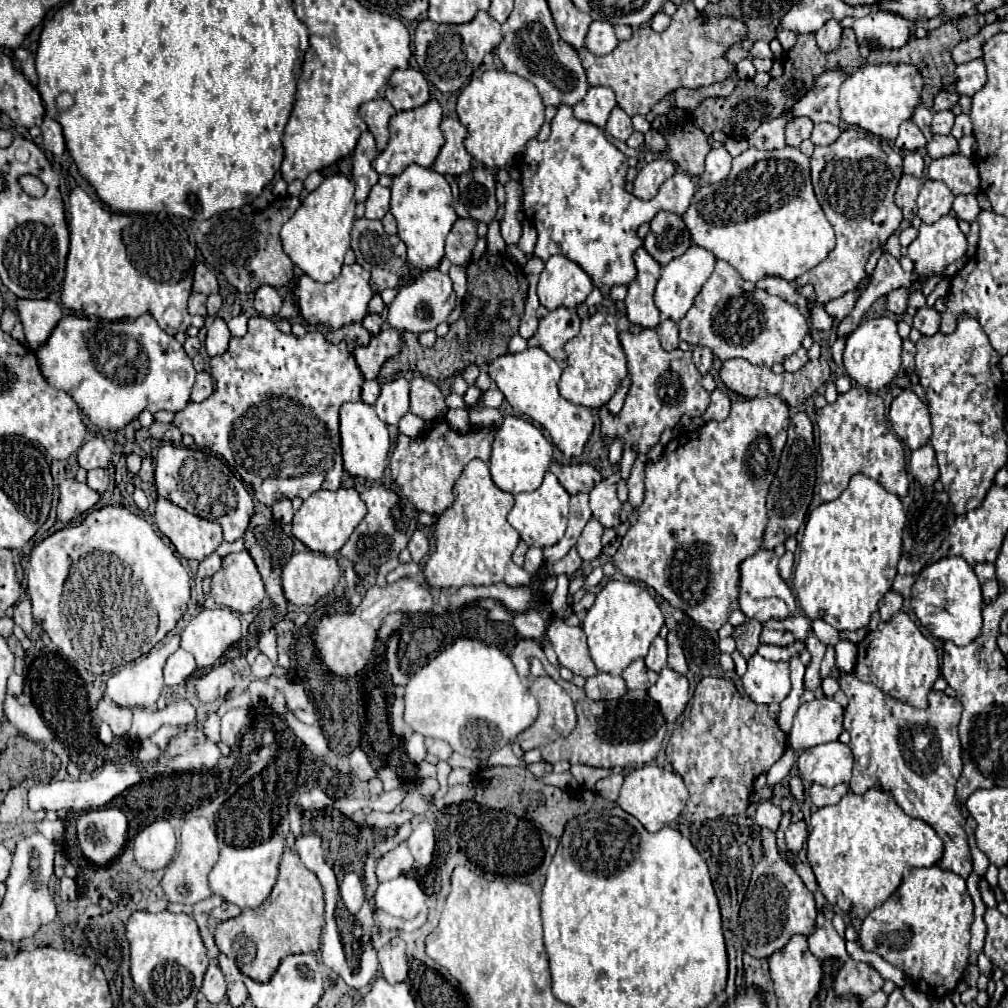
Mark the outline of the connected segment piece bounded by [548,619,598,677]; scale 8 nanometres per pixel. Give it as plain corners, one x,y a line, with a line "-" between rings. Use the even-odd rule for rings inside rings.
554,619
548,627
548,639
558,655
562,667
568,667
574,675
592,677
598,673
586,647
586,635
582,627
570,627
562,619

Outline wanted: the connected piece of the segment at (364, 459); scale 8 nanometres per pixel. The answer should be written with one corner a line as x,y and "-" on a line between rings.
362,401
358,403
344,403
340,407
340,435
342,435
342,457
344,457
344,471
352,477
364,479
380,479
390,453
390,435
386,423
382,423
372,405

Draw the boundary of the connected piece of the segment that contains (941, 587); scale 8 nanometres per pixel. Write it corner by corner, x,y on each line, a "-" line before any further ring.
944,557
940,561
924,567
912,587
912,609
916,609
914,615
918,617
922,627
928,629
930,635
944,639
944,641
952,641
954,645
968,645
980,635
982,605
984,605
984,601
982,601
982,591
980,591
980,583
976,579
976,573
962,557

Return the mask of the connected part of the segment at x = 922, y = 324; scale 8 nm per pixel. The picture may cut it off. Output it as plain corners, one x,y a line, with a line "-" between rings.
924,307
924,309
920,309
918,313
916,313
916,317
914,317
914,327
922,333
922,335
926,335
926,337
932,337
932,335
936,335
938,331
940,331
940,315
932,309
932,307

